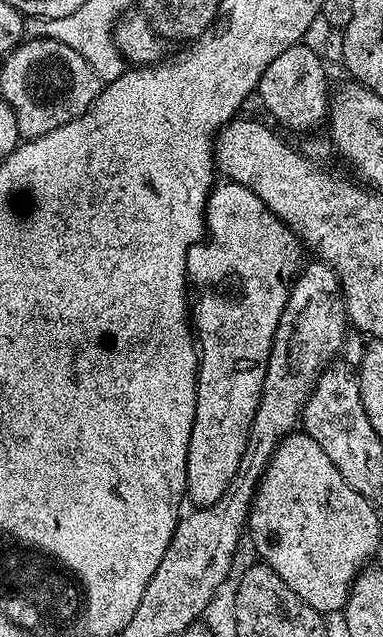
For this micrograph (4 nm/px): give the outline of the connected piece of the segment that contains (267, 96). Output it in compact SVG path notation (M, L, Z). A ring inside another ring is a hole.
M307 44L293 48L285 48L259 81L257 98L263 101L263 106L287 130L311 130L328 121L329 90L327 94L327 70L315 50L310 50Z

